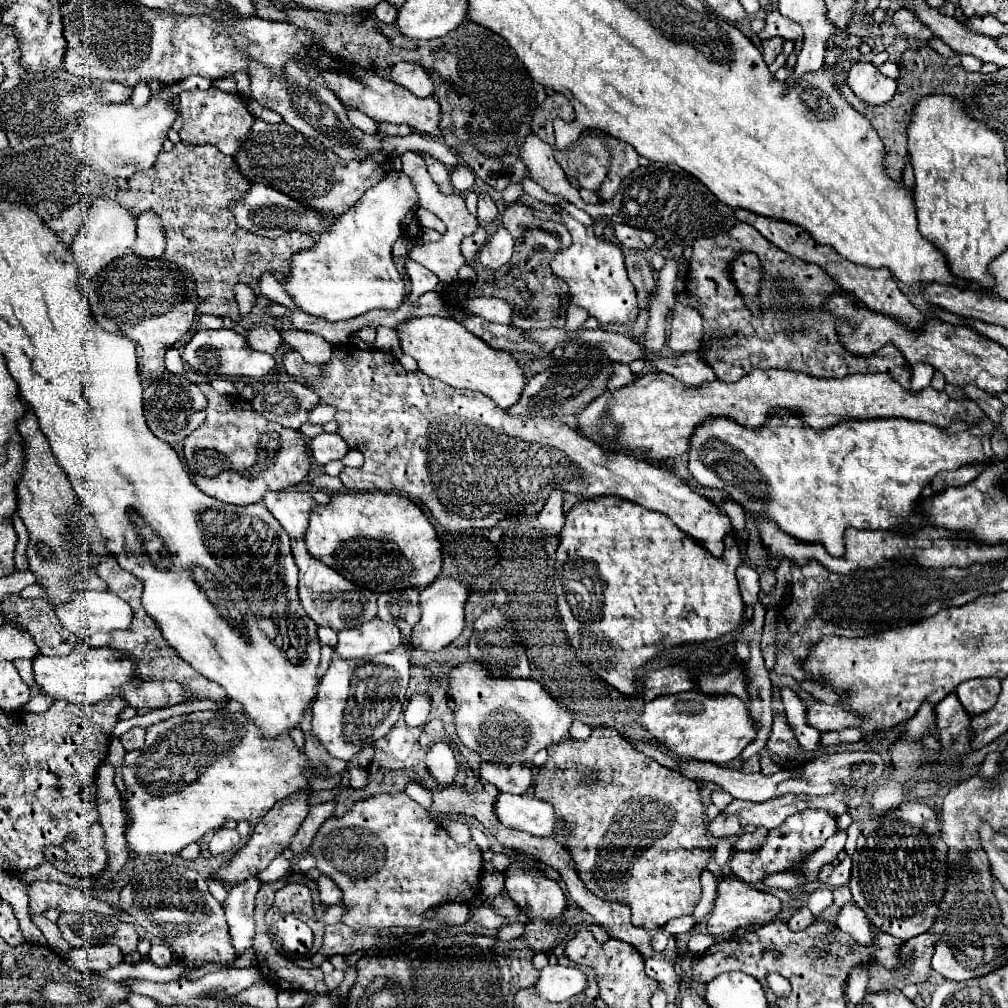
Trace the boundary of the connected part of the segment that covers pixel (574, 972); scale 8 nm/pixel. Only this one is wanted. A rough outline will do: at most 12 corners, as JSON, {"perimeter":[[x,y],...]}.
{"perimeter":[[547,965],[533,987],[557,1003],[587,985],[575,967]]}

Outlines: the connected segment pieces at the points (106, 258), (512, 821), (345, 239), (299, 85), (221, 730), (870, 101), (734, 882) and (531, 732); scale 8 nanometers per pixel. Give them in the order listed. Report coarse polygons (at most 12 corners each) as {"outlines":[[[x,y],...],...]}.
{"outlines":[[[117,201],[87,209],[71,253],[93,279],[135,241]],[[501,793],[501,823],[537,837],[563,835],[567,827],[553,805],[531,795]],[[387,173],[281,285],[307,315],[347,321],[397,309],[409,289],[391,259],[419,207]],[[295,59],[285,75],[249,61],[251,97],[341,159],[385,149],[457,155],[419,133],[365,135]],[[239,707],[127,751],[125,839],[177,855],[307,789],[289,735]],[[857,61],[847,85],[867,105],[885,105],[897,81]],[[737,877],[717,885],[709,935],[775,921],[781,901]],[[449,671],[457,735],[483,761],[529,763],[573,713],[535,679]]]}

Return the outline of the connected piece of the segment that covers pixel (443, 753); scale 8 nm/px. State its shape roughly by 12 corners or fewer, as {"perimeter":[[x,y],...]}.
{"perimeter":[[447,743],[427,753],[427,769],[439,781],[455,781],[457,759]]}

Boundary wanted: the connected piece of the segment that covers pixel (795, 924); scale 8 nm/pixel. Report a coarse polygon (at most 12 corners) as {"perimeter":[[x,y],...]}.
{"perimeter":[[807,907],[789,919],[791,931],[803,931],[813,925],[813,913]]}

